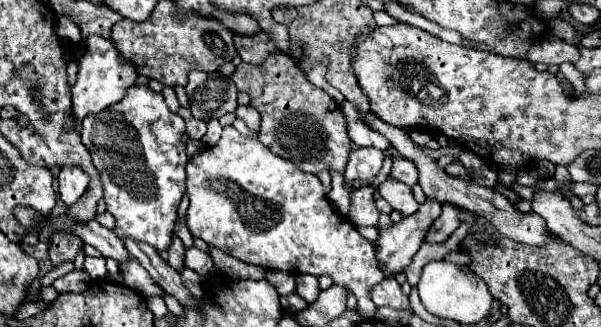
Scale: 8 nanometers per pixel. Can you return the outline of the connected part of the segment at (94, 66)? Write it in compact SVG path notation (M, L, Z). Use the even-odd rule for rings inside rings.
M90 36L86 44L86 54L78 62L78 76L72 86L72 110L70 116L80 122L90 114L96 114L110 104L116 104L124 98L126 88L136 82L136 70L132 64L124 62L114 44L110 40L104 40L100 36Z

